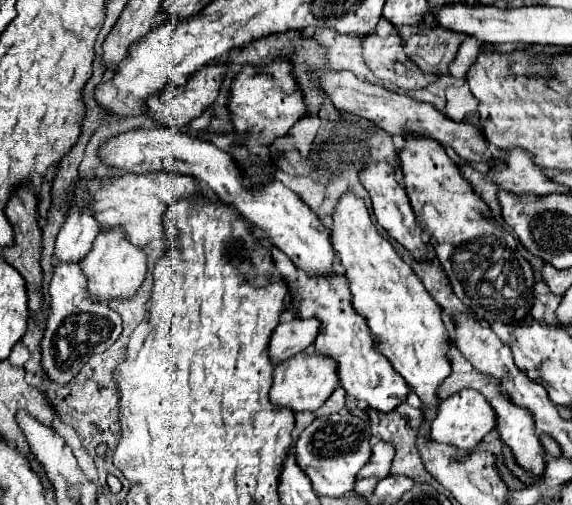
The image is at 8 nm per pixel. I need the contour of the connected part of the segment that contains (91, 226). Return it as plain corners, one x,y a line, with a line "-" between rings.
88,209
70,211
62,229
56,235
54,261
56,263
80,263
92,249
92,243
98,233
100,233
100,225
88,213

